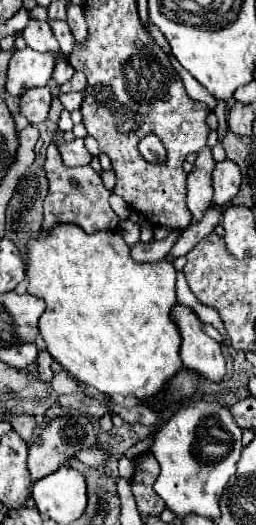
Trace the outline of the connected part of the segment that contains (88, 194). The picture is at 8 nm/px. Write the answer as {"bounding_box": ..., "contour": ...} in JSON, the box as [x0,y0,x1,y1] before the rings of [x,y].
{"bounding_box":[42,144,118,234],"contour":[[[56,144],[48,146],[44,170],[46,170],[46,178],[50,186],[48,186],[48,196],[44,198],[42,234],[46,234],[50,228],[58,224],[76,224],[86,234],[92,234],[94,230],[116,230],[118,216],[108,204],[110,192],[104,188],[100,174],[96,174],[90,166],[82,166],[82,168],[64,166]]]}

